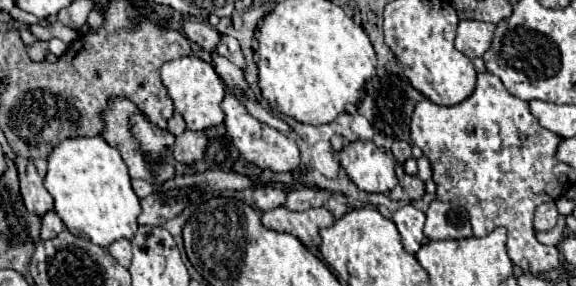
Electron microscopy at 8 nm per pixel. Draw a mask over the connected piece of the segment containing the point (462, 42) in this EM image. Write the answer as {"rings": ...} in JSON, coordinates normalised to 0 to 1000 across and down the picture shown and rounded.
{"rings":[[[797,73],[790,164],[811,192],[814,206],[839,199],[839,185],[852,164],[859,87],[839,73]]]}

